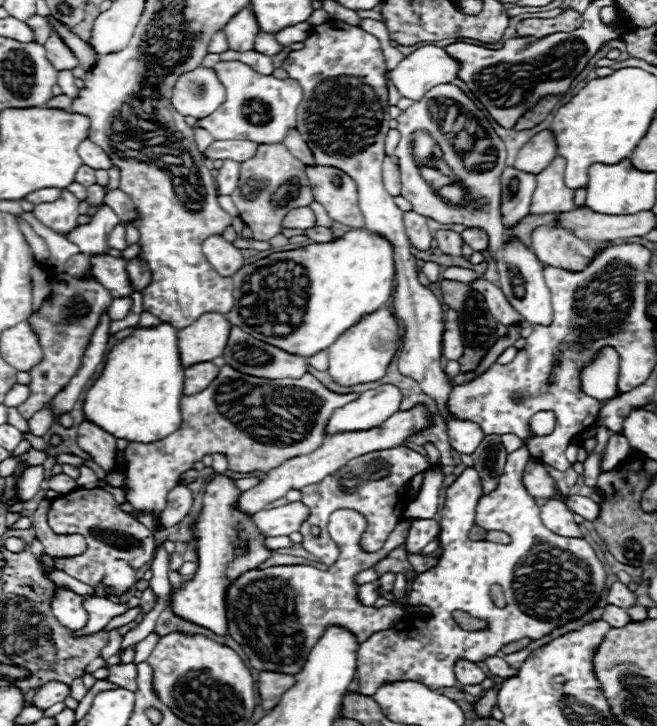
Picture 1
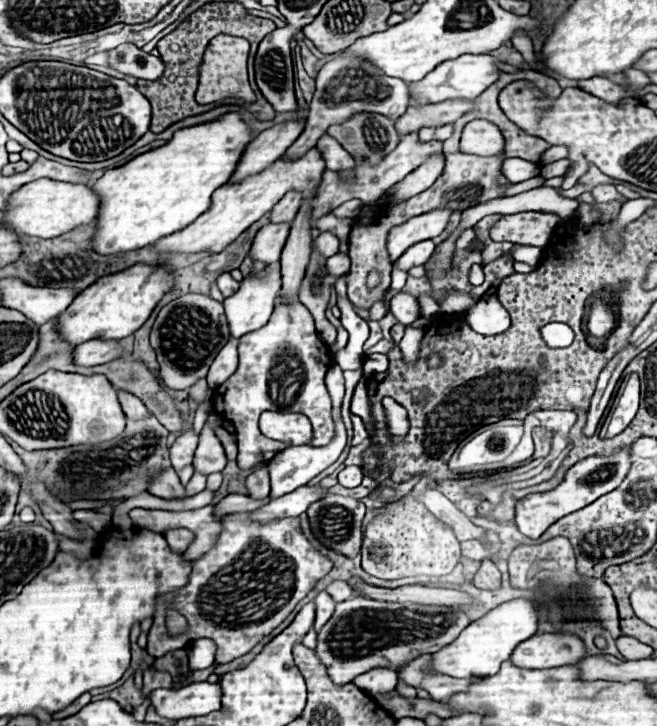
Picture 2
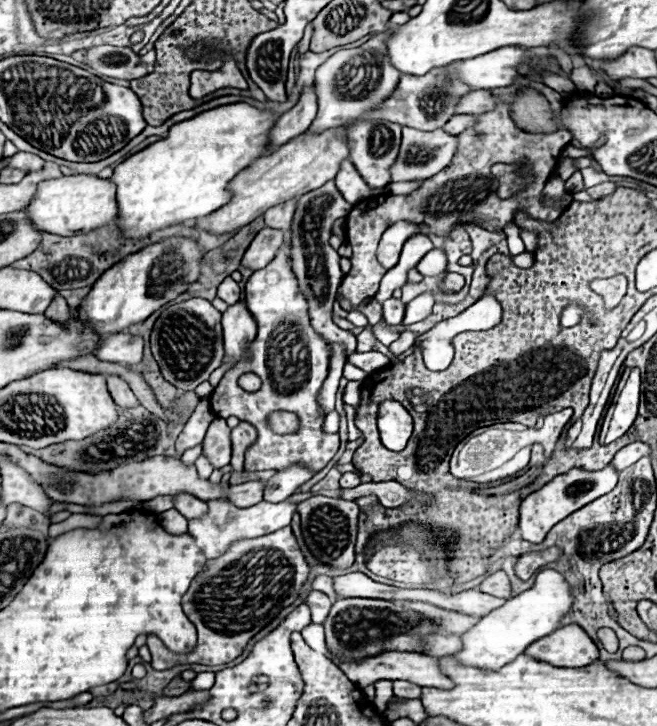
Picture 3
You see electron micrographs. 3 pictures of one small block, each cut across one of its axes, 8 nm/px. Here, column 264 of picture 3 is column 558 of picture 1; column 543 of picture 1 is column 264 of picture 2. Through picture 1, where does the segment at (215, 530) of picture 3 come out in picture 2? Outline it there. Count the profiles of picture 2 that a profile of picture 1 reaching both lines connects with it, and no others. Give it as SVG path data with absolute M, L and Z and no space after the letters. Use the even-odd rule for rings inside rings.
M302 486L296 488L294 492L280 496L272 502L268 502L266 506L258 508L254 512L254 518L260 522L268 522L280 516L300 516L302 512L308 510L310 504L314 504L316 500L322 500L324 496L328 496L328 488L322 486Z

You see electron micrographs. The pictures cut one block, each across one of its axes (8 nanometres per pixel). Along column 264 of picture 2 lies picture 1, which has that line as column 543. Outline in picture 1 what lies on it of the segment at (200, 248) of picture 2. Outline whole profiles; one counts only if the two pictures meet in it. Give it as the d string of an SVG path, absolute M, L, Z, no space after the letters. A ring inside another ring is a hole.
M556 156L556 160L536 176L536 190L530 204L532 214L554 214L574 208L574 190L564 184L564 166L566 160Z

